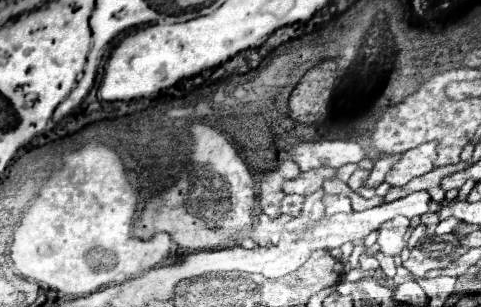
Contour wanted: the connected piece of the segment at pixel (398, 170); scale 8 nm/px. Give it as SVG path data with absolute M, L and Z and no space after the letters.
M432 142L420 144L412 150L408 150L400 156L400 160L386 174L386 182L390 186L404 186L412 178L430 172L434 168L432 166L434 158L436 158L436 144L432 144Z

